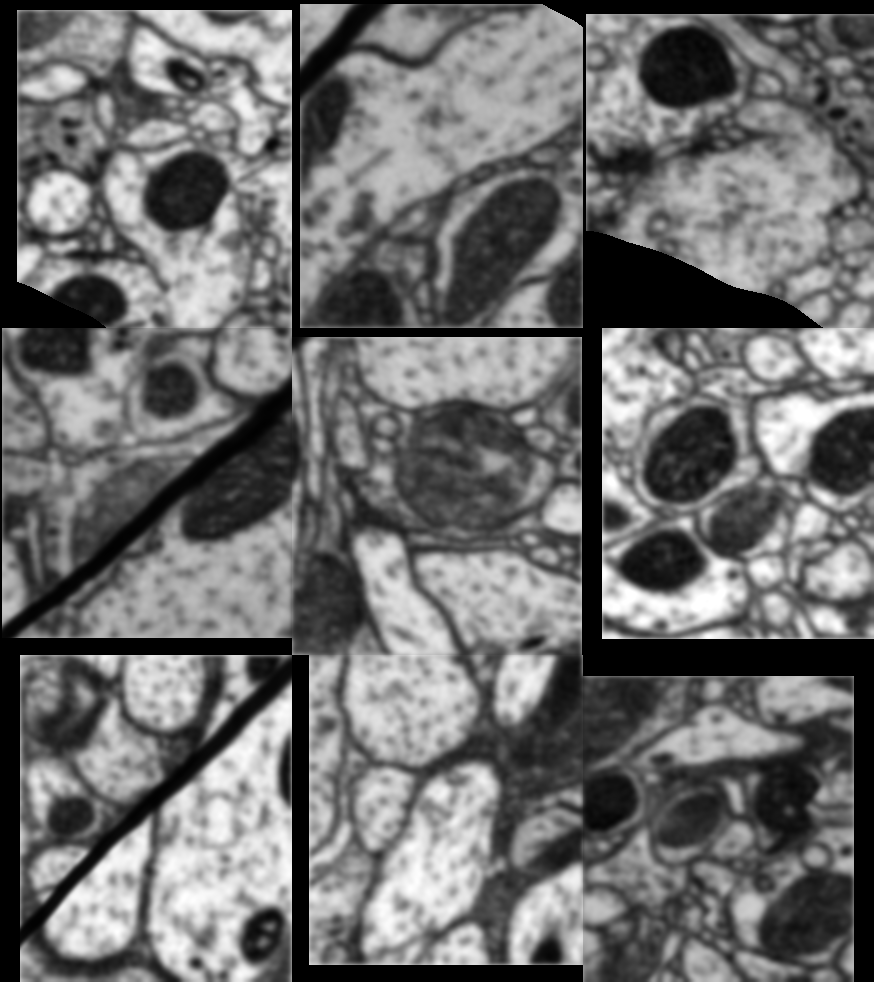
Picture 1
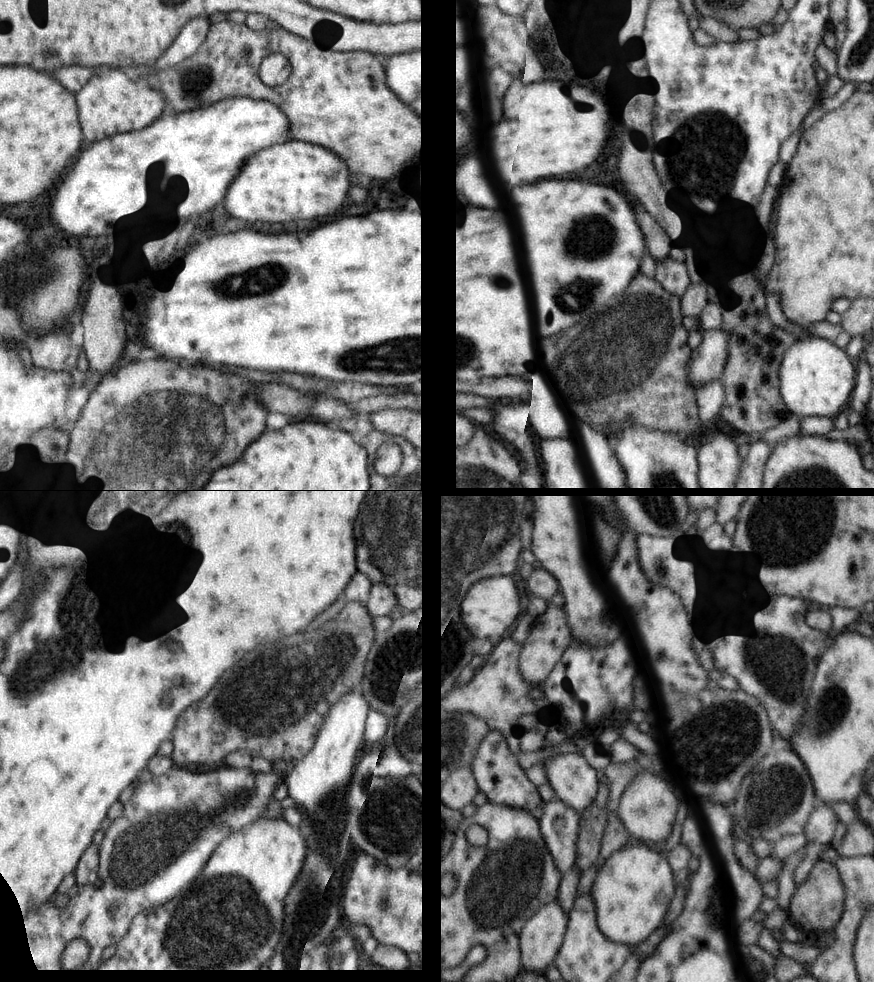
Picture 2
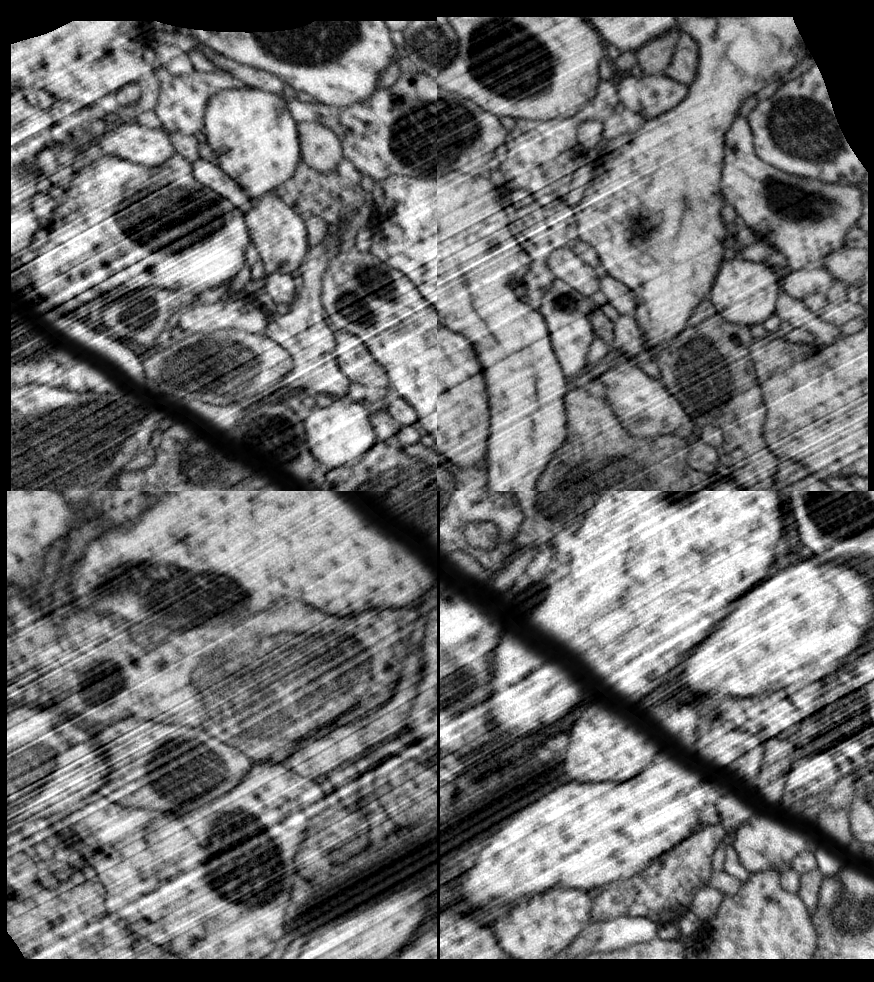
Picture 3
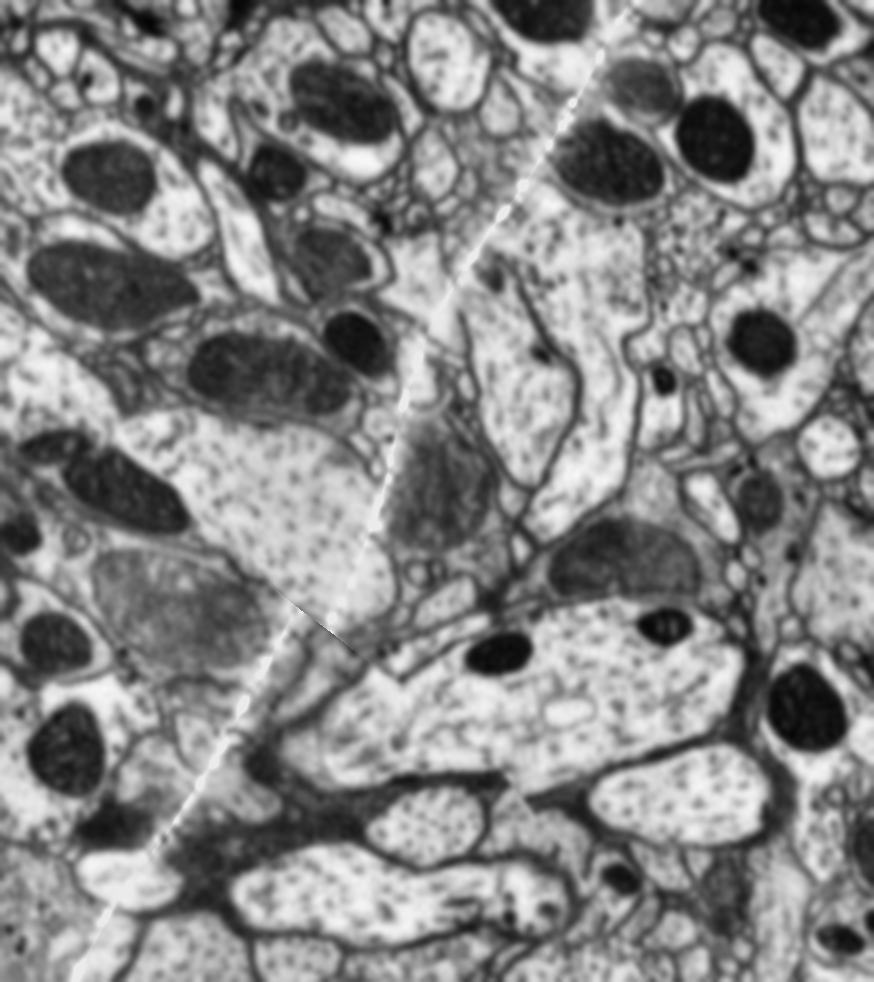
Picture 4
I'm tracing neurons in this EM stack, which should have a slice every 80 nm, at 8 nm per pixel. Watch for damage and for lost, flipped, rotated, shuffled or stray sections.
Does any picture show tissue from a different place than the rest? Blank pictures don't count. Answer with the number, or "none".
none

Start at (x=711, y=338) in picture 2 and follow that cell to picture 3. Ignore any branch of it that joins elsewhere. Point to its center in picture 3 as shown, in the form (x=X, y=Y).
(x=644, y=408)

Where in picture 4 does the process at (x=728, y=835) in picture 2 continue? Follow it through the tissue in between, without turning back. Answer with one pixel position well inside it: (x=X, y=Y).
(x=550, y=18)

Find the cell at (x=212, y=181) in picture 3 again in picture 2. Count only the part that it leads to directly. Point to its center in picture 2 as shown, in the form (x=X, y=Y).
(x=559, y=826)

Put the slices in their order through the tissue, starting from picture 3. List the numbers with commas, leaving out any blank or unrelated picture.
3, 4, 1, 2

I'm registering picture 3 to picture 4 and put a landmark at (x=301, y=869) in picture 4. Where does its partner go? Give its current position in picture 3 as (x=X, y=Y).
(x=507, y=842)

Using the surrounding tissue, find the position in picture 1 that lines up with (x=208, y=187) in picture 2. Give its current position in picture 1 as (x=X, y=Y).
(x=459, y=892)

